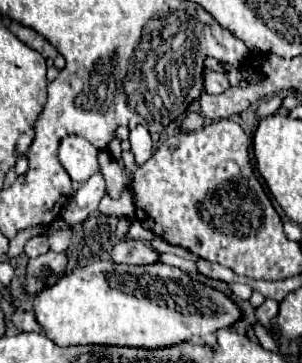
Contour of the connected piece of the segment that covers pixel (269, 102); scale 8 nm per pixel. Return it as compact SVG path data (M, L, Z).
M273 95L273 97L265 97L259 107L257 107L257 117L263 119L263 117L269 117L273 113L277 113L277 109L281 107L281 95Z

